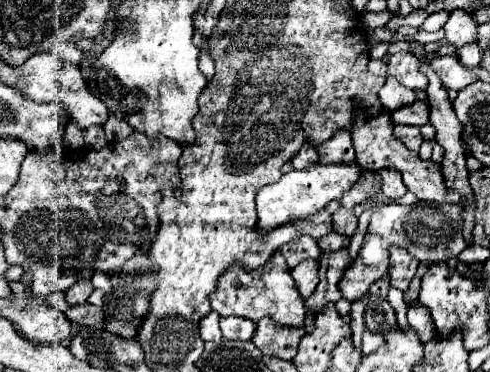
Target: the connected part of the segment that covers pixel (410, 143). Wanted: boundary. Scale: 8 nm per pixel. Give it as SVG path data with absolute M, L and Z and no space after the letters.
M394 126L394 138L400 140L408 150L418 150L422 144L422 134L416 126Z

